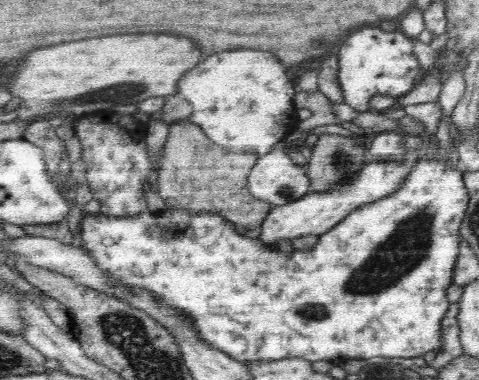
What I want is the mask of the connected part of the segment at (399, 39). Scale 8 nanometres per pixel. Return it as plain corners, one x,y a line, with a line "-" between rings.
363,26
353,32
339,50
338,67
343,101
359,113
371,110
368,103
374,96
406,96
416,88
421,78
420,64
414,55
414,39
400,29
388,32
379,30
377,26

